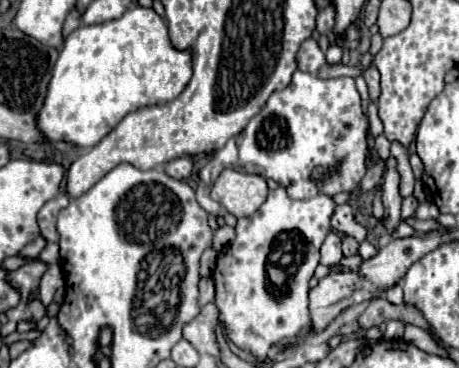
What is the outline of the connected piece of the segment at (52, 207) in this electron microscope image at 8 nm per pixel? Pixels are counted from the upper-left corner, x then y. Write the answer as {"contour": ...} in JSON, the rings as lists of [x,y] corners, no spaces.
{"contour":[[[59,193],[55,199],[47,201],[47,203],[41,207],[41,211],[39,211],[39,215],[37,215],[37,223],[39,223],[41,235],[43,235],[47,241],[57,241],[57,239],[59,239],[59,235],[57,235],[57,231],[55,231],[55,219],[57,219],[59,209],[65,209],[67,205],[69,205],[67,195]]]}

